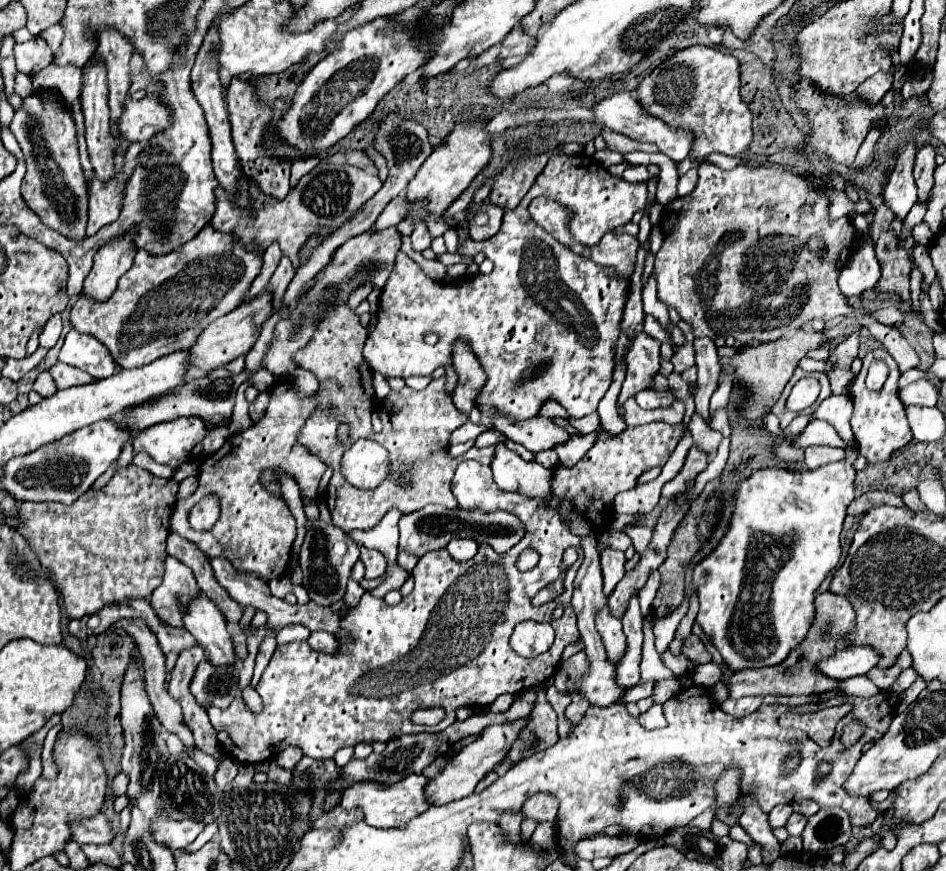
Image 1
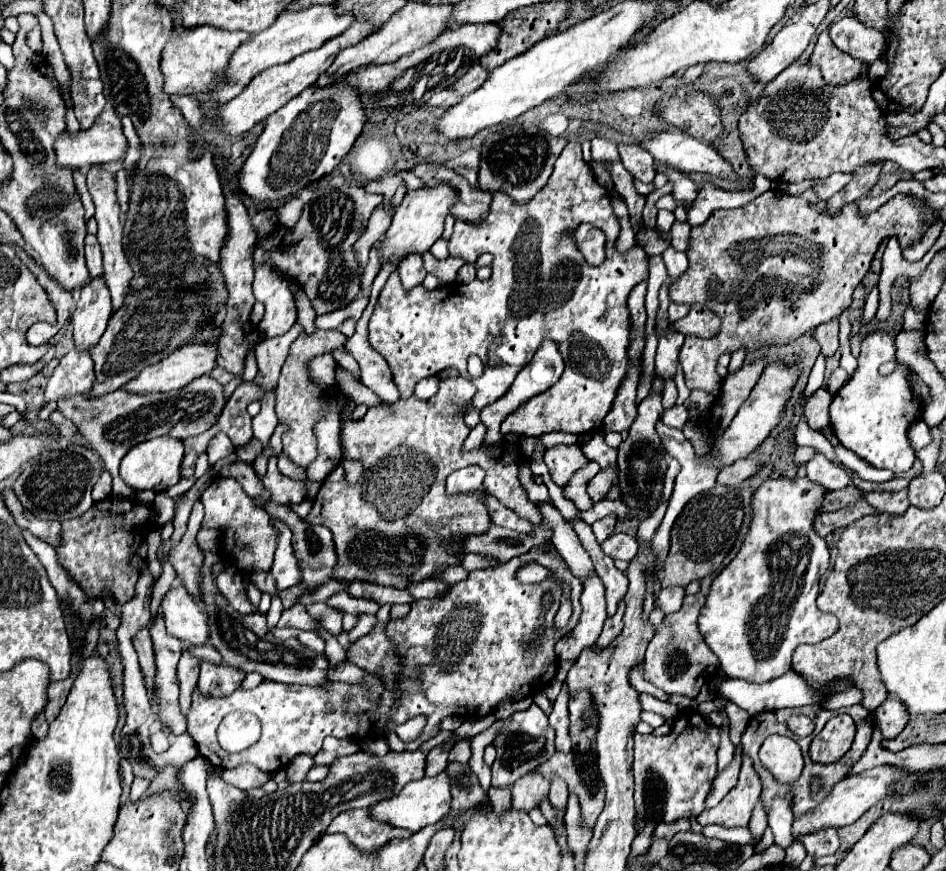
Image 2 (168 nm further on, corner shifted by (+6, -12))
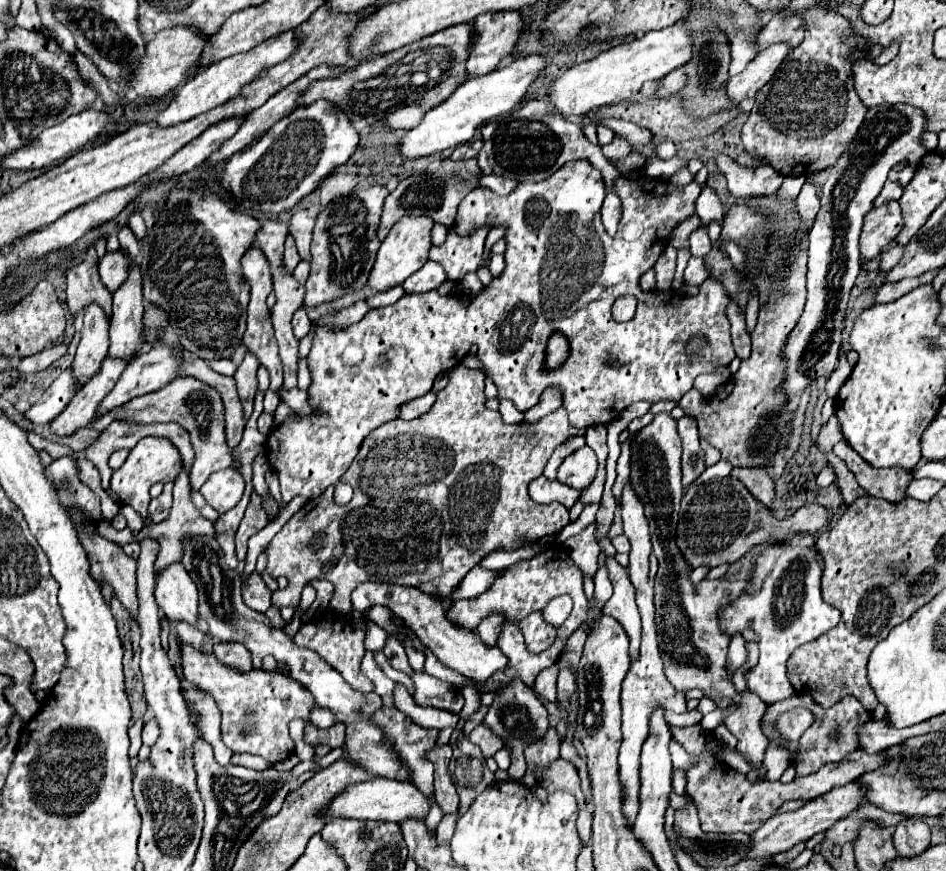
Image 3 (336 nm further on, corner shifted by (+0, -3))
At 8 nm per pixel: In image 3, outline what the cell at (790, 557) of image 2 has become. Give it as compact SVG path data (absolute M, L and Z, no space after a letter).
M794 534L786 542L764 546L764 550L754 558L746 590L718 612L724 634L734 636L742 634L744 630L756 632L760 660L752 670L744 672L744 678L748 690L760 696L766 704L790 698L794 694L786 674L790 654L798 646L826 634L840 620L840 610L826 604L820 594L822 566L814 546L816 538L812 534Z

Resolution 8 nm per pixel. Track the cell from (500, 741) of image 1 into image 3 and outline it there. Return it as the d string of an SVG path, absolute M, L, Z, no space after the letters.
M374 778L370 782L360 782L356 786L346 788L342 796L338 796L330 804L330 818L356 818L356 820L390 820L390 822L402 822L402 820L424 820L430 812L432 796L426 796L420 792L420 788L412 782L398 782L388 778Z

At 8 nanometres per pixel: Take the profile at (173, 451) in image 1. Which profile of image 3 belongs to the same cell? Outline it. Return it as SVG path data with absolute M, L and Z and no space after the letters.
M146 436L142 438L128 454L126 462L112 474L110 486L112 490L122 498L124 504L130 504L138 514L142 514L144 524L150 524L148 520L148 490L156 482L172 482L182 470L182 456L178 448L168 440L168 438L158 438L158 436Z

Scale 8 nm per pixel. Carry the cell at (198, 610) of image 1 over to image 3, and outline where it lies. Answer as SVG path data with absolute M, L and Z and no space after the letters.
M182 564L162 570L154 596L168 620L184 620L192 626L198 622L198 588Z

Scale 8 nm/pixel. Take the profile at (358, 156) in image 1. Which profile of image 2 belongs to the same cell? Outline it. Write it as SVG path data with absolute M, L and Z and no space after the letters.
M438 185L432 189L408 191L404 201L396 207L392 225L380 243L380 253L378 253L380 255L380 267L390 263L390 261L400 265L412 253L424 255L426 251L430 251L434 241L442 235L444 217L450 213L454 199L456 199L456 189L452 189L450 185Z

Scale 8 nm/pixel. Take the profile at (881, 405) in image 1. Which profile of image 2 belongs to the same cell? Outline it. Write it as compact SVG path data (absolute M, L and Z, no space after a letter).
M898 327L888 331L874 329L870 335L862 339L860 355L858 355L858 369L852 379L834 395L830 405L830 427L838 441L854 451L860 459L868 461L876 469L890 469L894 473L908 471L914 461L916 453L908 441L908 429L912 423L922 419L922 403L912 391L912 383L908 379L910 369L900 365L892 375L882 377L878 367L886 361L896 361L896 343L894 337L898 335Z

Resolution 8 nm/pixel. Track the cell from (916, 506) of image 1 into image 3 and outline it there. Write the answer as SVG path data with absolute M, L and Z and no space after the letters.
M840 440L832 448L832 452L850 466L850 470L858 478L860 486L870 496L884 498L884 500L890 500L890 502L906 500L906 490L912 482L910 470L898 468L898 466L894 466L894 468L874 468L872 464L862 460L858 456L858 452L854 452L846 440Z

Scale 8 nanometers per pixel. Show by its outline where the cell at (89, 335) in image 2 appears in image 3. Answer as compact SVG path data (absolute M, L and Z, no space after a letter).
M88 304L84 310L84 326L80 332L80 344L72 366L82 374L82 384L98 372L102 358L108 354L108 328L110 320L106 312L96 304Z

